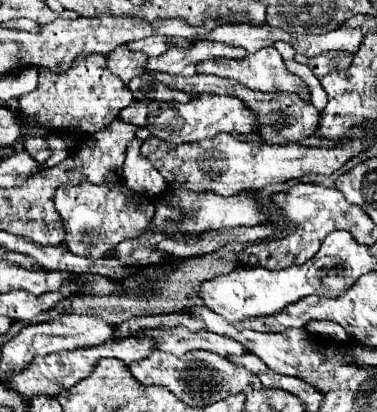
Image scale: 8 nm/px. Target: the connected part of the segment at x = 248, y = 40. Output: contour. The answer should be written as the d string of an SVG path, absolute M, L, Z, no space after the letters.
M245 23L220 25L210 31L208 35L200 36L198 39L240 46L249 53L255 53L262 47L268 46L268 42L264 43L268 41L268 33L264 33L264 29L256 29L256 25Z

